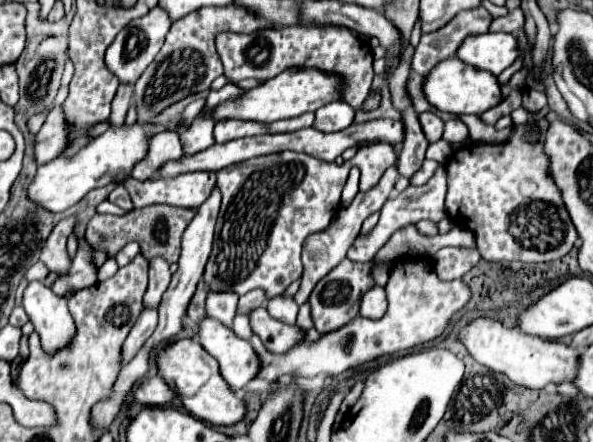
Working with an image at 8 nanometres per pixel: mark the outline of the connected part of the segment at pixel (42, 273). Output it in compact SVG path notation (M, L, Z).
M36 262L34 266L32 266L32 270L28 270L26 272L26 280L38 280L38 282L42 282L42 280L46 280L48 278L48 274L50 274L50 270L46 268L46 266L42 266L42 262Z

